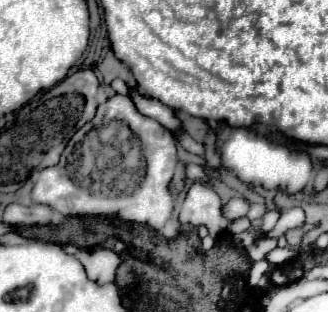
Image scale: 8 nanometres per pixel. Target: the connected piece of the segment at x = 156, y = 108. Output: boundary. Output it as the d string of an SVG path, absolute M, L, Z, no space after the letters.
M131 91L131 99L133 99L133 103L135 103L135 107L137 107L137 111L139 111L141 115L159 121L159 123L161 123L165 129L169 129L171 133L177 133L177 131L179 131L181 123L179 123L179 119L175 117L175 113L173 113L167 105L163 105L163 103L155 101L155 99L143 97L143 95L135 93L135 91Z

